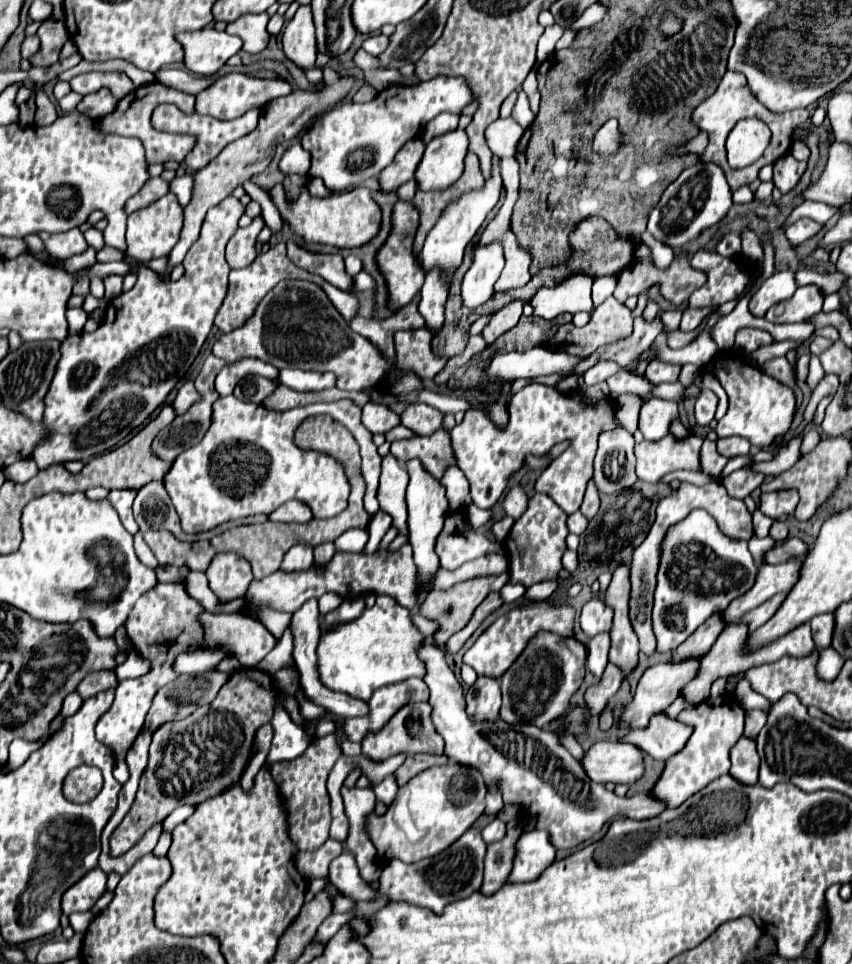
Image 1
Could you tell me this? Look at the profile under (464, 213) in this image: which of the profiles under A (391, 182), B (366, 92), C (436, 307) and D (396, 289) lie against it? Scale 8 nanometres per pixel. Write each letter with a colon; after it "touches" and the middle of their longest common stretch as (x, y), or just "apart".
A: apart
B: apart
C: touches (440, 276)
D: touches (419, 263)

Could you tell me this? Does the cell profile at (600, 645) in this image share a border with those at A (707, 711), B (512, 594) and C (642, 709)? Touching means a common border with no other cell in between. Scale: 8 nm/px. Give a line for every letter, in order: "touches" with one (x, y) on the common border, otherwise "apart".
A: apart
B: apart
C: apart

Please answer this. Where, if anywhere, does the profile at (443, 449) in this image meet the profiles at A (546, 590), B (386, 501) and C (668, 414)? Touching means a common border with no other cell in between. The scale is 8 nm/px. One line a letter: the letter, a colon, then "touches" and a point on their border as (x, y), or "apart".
A: apart
B: touches (396, 459)
C: apart

